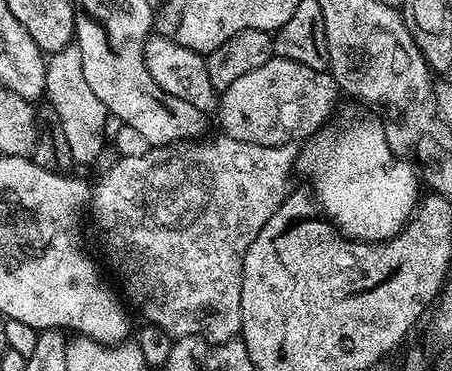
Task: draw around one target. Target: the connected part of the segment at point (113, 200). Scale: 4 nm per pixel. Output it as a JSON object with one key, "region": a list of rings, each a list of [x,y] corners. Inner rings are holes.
{"region":[[[216,135],[153,146],[140,158],[114,159],[114,164],[92,185],[91,216],[93,212],[105,260],[125,287],[124,299],[129,299],[148,323],[159,326],[169,336],[200,336],[210,345],[220,346],[241,335],[243,258],[255,234],[263,230],[267,218],[285,201],[299,148],[293,142],[259,146]]]}

